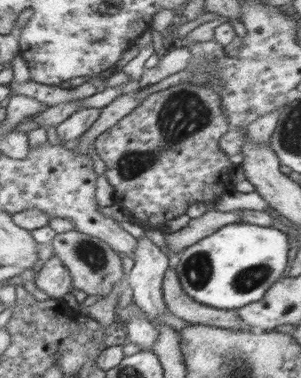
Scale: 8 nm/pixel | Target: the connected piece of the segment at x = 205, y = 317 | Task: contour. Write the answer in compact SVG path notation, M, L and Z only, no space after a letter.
M172 267L166 269L161 289L168 310L181 320L186 320L191 324L223 329L238 330L247 328L246 324L237 315L236 309L214 308L190 298L181 287L178 273Z

